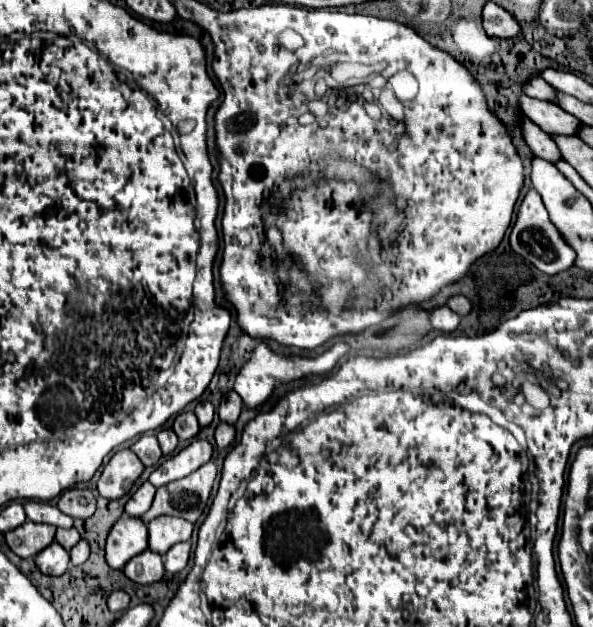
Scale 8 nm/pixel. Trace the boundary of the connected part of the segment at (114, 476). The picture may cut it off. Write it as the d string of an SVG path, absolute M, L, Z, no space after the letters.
M128 448L116 452L104 466L98 480L98 494L110 500L118 500L130 492L134 482L144 472L144 464Z

